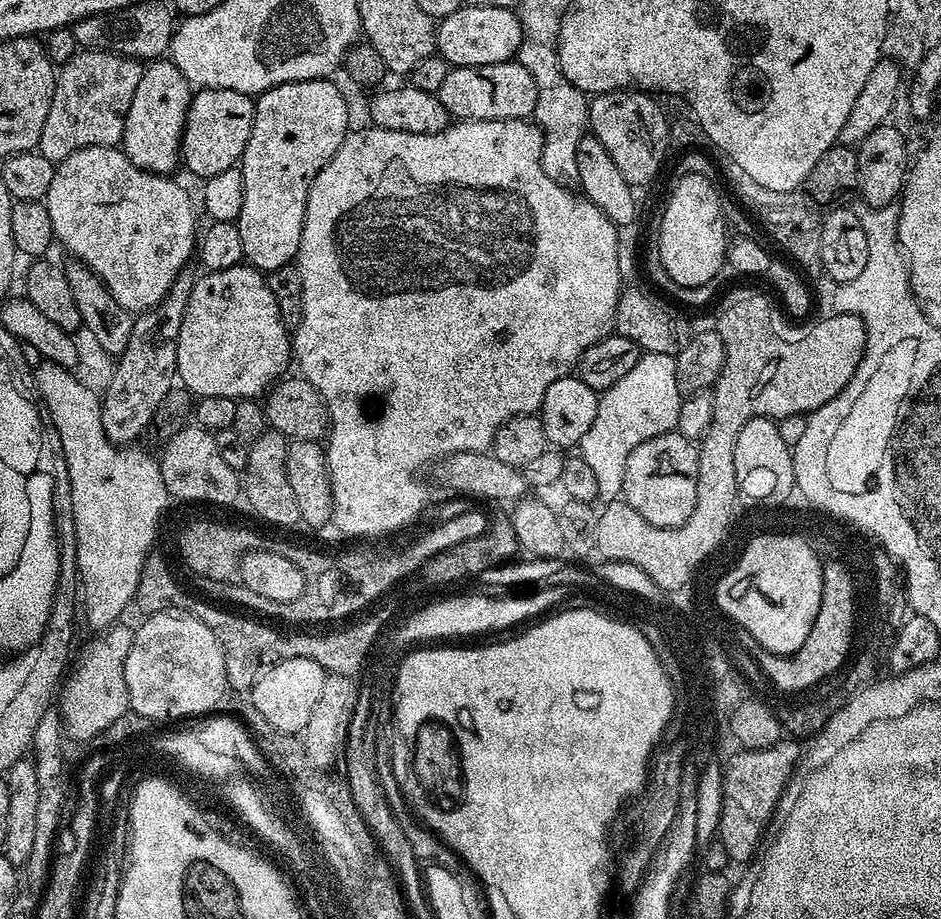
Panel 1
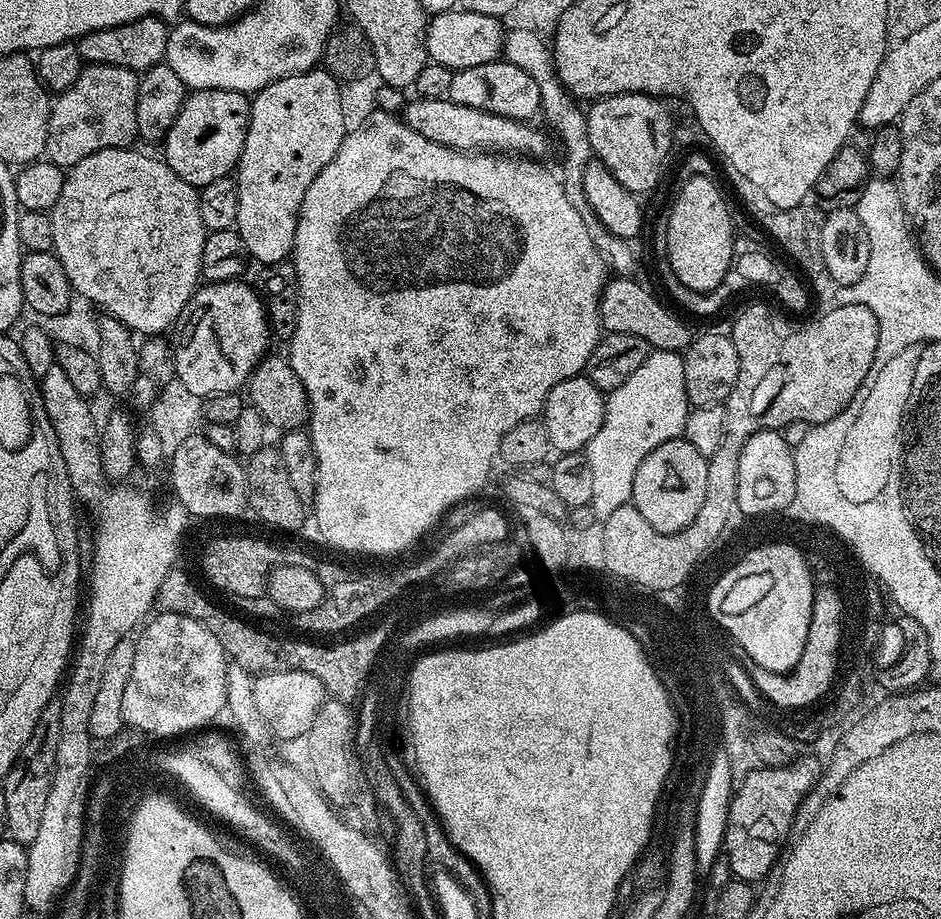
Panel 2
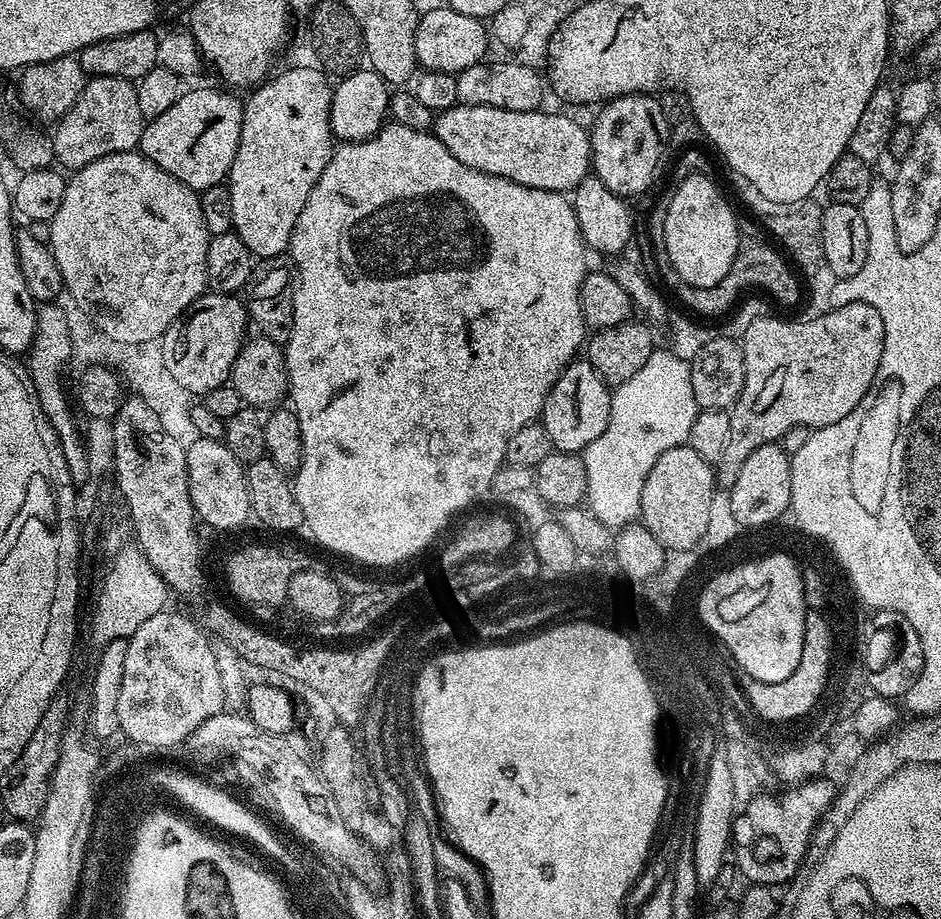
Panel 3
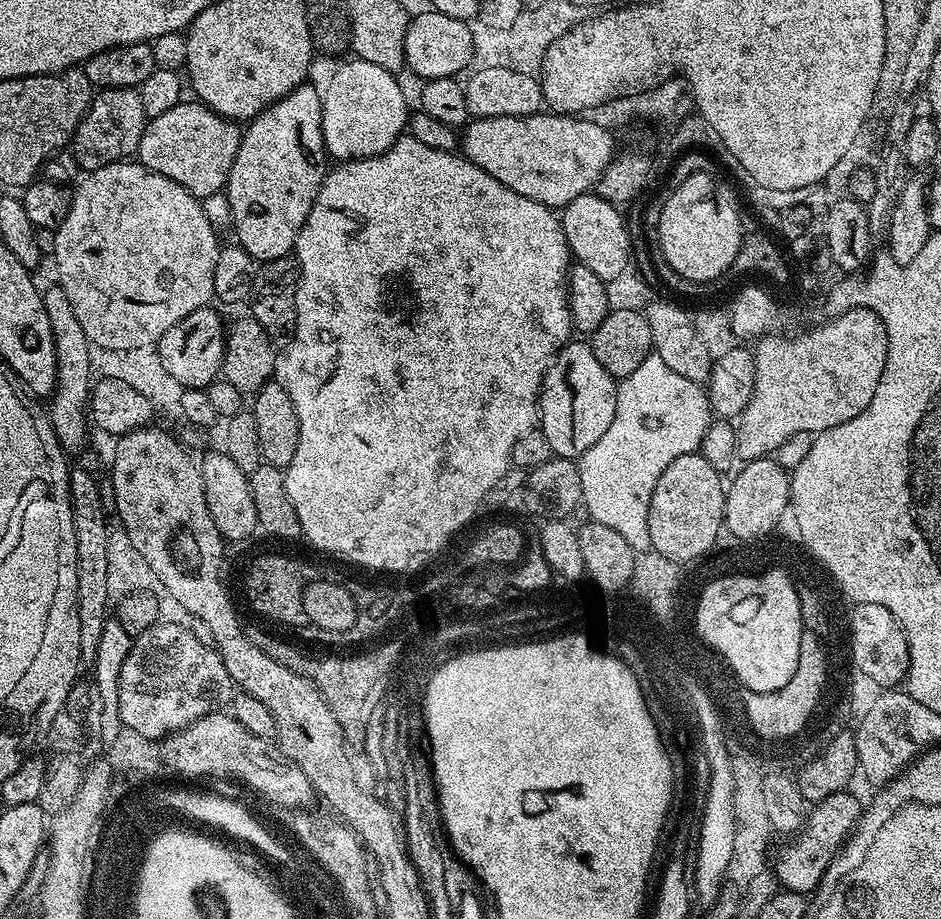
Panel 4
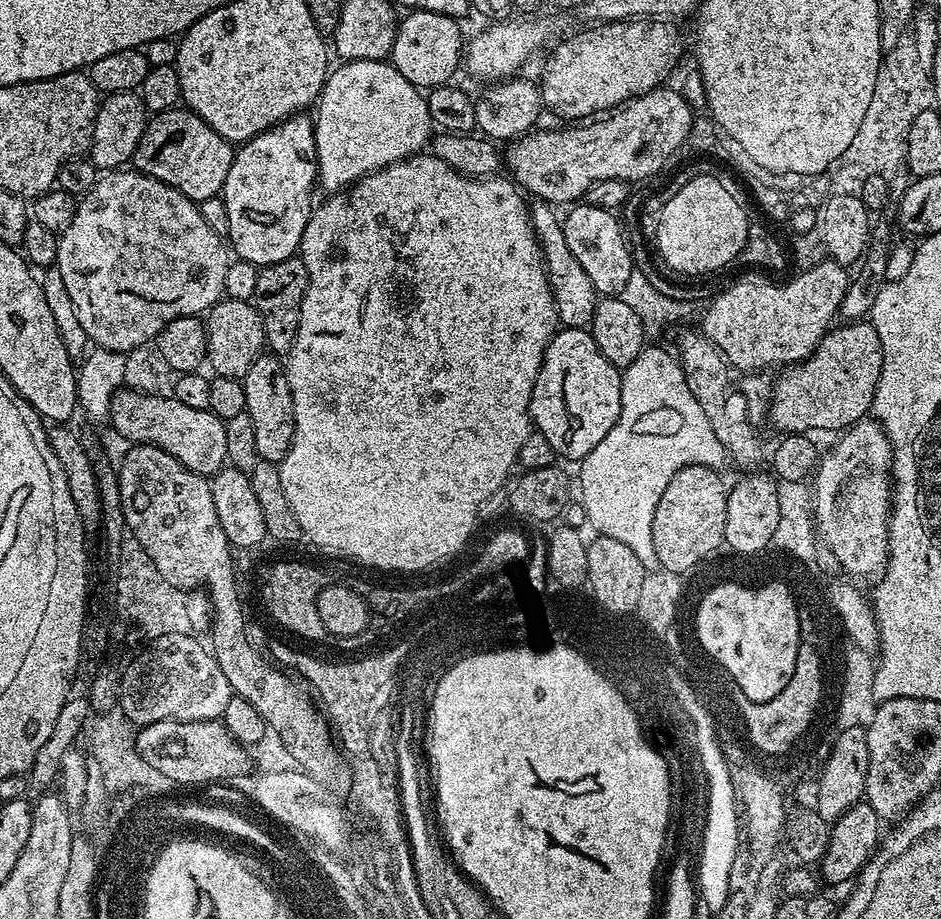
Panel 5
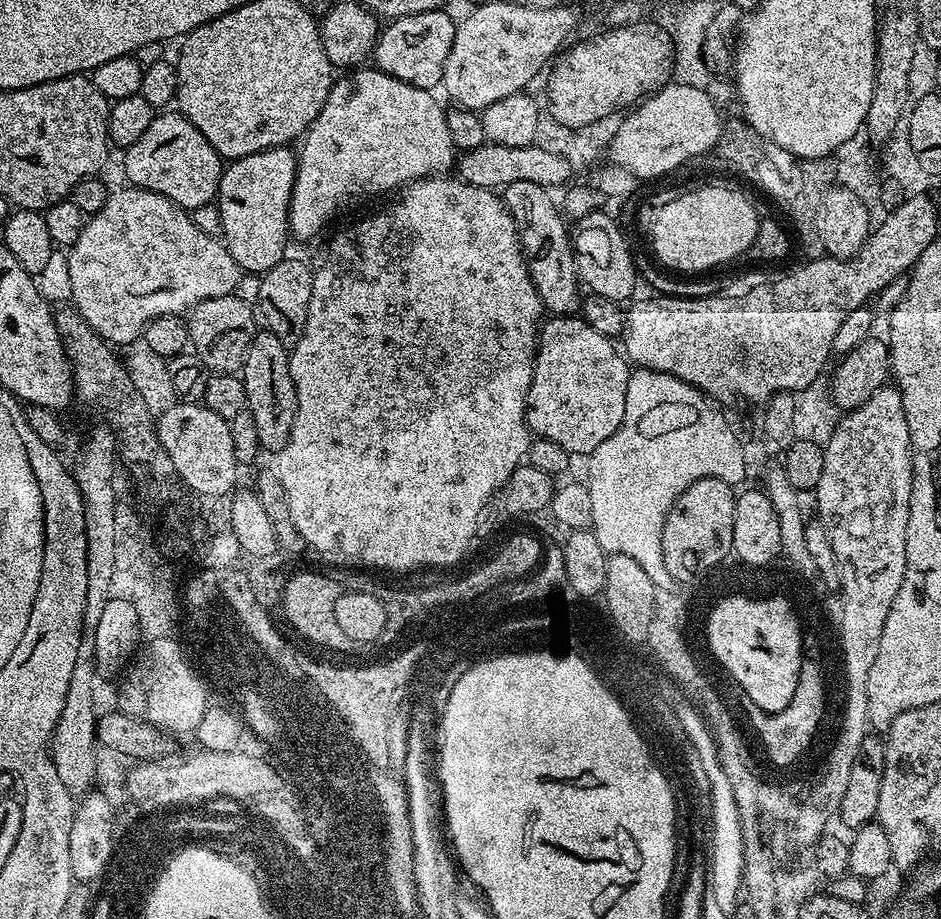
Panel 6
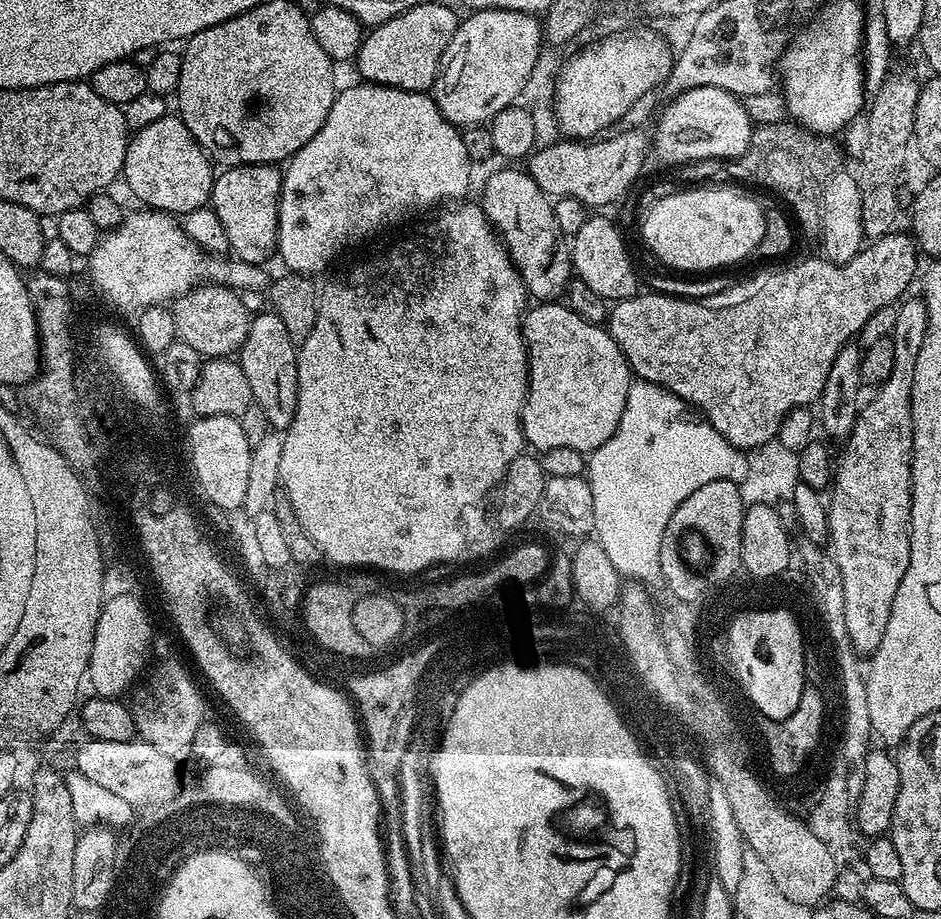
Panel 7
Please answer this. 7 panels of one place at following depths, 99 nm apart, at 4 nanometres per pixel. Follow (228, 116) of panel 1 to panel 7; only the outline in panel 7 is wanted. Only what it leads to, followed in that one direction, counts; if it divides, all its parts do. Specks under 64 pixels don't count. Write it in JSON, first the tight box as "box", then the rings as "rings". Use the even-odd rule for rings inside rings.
{"box":[122,114,213,214],"rings":[[[169,114],[150,126],[131,133],[124,159],[122,180],[141,200],[143,207],[157,212],[183,214],[205,207],[212,199],[213,161],[204,147],[186,130],[179,115]]]}

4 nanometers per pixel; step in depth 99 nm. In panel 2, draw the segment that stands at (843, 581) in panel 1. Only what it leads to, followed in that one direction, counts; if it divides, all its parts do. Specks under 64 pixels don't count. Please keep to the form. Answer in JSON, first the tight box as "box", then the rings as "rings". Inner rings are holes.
{"box":[749,587,846,710],"rings":[[[817,587],[812,603],[812,613],[810,614],[810,630],[806,630],[806,646],[802,646],[802,658],[798,658],[798,662],[790,671],[775,672],[758,666],[758,662],[749,663],[759,688],[764,688],[768,704],[777,700],[785,710],[805,708],[814,702],[818,702],[818,698],[826,695],[831,690],[832,685],[837,683],[838,676],[832,671],[832,668],[835,667],[839,632],[846,626],[844,601],[845,597],[839,587]]]}

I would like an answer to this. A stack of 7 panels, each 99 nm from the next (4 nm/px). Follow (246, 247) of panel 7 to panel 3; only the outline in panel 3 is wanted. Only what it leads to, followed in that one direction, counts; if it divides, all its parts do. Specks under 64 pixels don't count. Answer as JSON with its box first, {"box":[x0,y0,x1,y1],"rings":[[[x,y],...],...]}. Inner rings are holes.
{"box":[226,67,334,258],"rings":[[[313,67],[277,71],[249,95],[253,95],[249,100],[243,101],[244,117],[238,154],[234,154],[226,183],[230,190],[230,203],[234,205],[233,229],[256,258],[282,256],[289,251],[298,214],[302,214],[302,206],[306,206],[310,190],[314,190],[318,178],[322,178],[322,170],[326,170],[334,151],[330,122],[333,85],[328,84],[329,77],[319,67]]]}

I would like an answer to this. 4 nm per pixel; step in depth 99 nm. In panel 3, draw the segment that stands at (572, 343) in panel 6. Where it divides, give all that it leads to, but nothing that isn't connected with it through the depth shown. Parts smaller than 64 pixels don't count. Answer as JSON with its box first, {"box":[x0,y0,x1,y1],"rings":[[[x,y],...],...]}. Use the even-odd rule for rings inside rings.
{"box":[542,358,612,453],"rings":[[[577,358],[566,365],[558,382],[544,399],[542,423],[550,434],[553,449],[557,452],[583,453],[606,430],[610,422],[610,402],[612,394],[609,385],[596,373],[592,363],[586,358]]]}

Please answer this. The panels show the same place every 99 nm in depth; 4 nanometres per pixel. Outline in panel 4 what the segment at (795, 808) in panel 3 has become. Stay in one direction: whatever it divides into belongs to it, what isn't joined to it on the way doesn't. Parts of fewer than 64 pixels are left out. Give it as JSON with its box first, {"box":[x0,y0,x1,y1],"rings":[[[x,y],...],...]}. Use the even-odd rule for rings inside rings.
{"box":[774,790,862,893],"rings":[[[841,790],[830,793],[828,802],[821,804],[816,809],[811,823],[808,825],[808,832],[800,838],[797,847],[791,850],[784,850],[779,853],[780,861],[774,865],[776,879],[780,881],[783,889],[789,892],[811,893],[811,888],[816,888],[820,884],[820,879],[827,870],[827,860],[840,848],[840,843],[849,835],[853,835],[857,822],[860,821],[862,811],[862,800],[849,790]]]}

